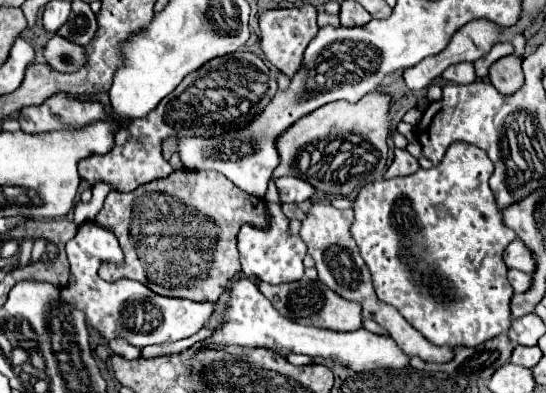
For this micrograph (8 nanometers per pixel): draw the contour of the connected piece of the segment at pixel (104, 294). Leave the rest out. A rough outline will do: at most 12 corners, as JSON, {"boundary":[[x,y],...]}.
{"boundary":[[96,222],[66,244],[60,298],[104,340],[136,348],[196,334],[216,302],[168,298],[98,268],[122,262]]}

